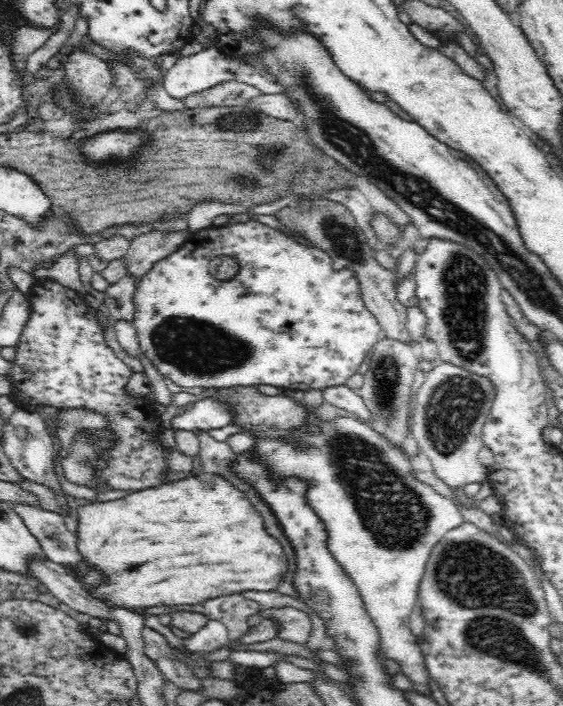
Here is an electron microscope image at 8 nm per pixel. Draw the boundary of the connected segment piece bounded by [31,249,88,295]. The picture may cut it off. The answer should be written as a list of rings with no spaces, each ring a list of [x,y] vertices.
[[[69,249],[53,259],[51,267],[39,267],[32,270],[33,275],[37,280],[51,280],[61,286],[72,289],[76,293],[82,295],[87,294],[88,291],[80,280],[79,262],[73,249]]]

